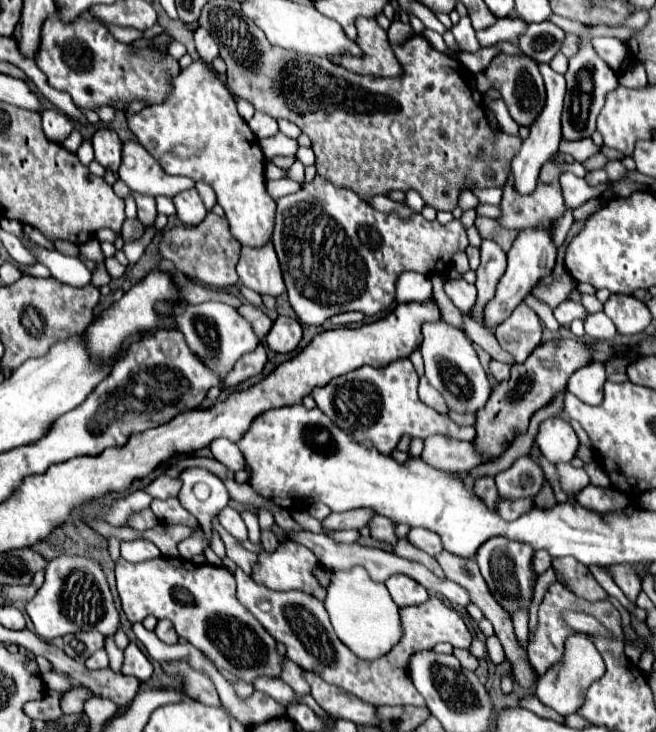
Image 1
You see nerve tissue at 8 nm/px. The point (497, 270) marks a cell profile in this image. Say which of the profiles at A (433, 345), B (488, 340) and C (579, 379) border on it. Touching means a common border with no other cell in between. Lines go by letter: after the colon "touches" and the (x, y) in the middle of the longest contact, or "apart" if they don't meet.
A: apart
B: touches (474, 319)
C: apart

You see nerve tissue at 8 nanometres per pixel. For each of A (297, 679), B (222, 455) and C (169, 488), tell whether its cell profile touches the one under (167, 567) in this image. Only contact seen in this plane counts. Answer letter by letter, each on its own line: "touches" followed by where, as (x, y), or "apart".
A: touches (282, 668)
B: apart
C: apart

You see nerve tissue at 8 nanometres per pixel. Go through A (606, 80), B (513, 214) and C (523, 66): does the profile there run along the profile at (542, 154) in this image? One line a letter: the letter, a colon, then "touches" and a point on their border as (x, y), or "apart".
A: touches (562, 106)
B: touches (535, 186)
C: touches (545, 92)

